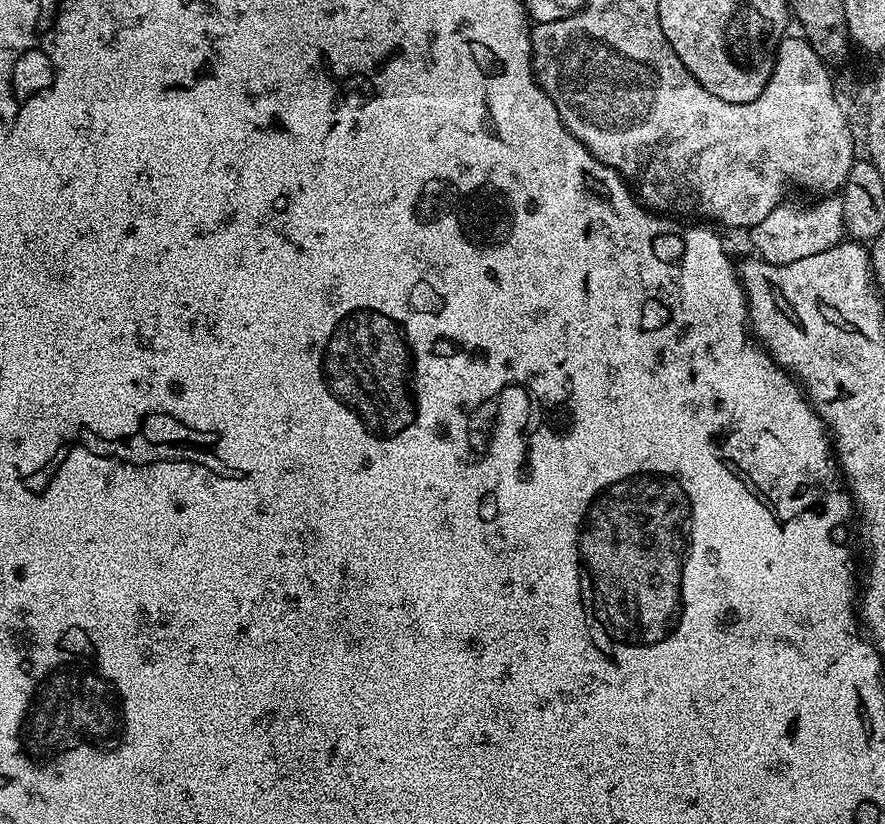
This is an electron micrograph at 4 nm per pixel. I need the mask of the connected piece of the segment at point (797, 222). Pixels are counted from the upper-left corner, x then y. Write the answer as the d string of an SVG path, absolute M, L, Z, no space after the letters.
M828 194L816 198L813 204L779 204L762 222L750 229L755 255L771 264L798 262L798 258L810 258L810 254L822 254L845 239L842 202L839 195Z

